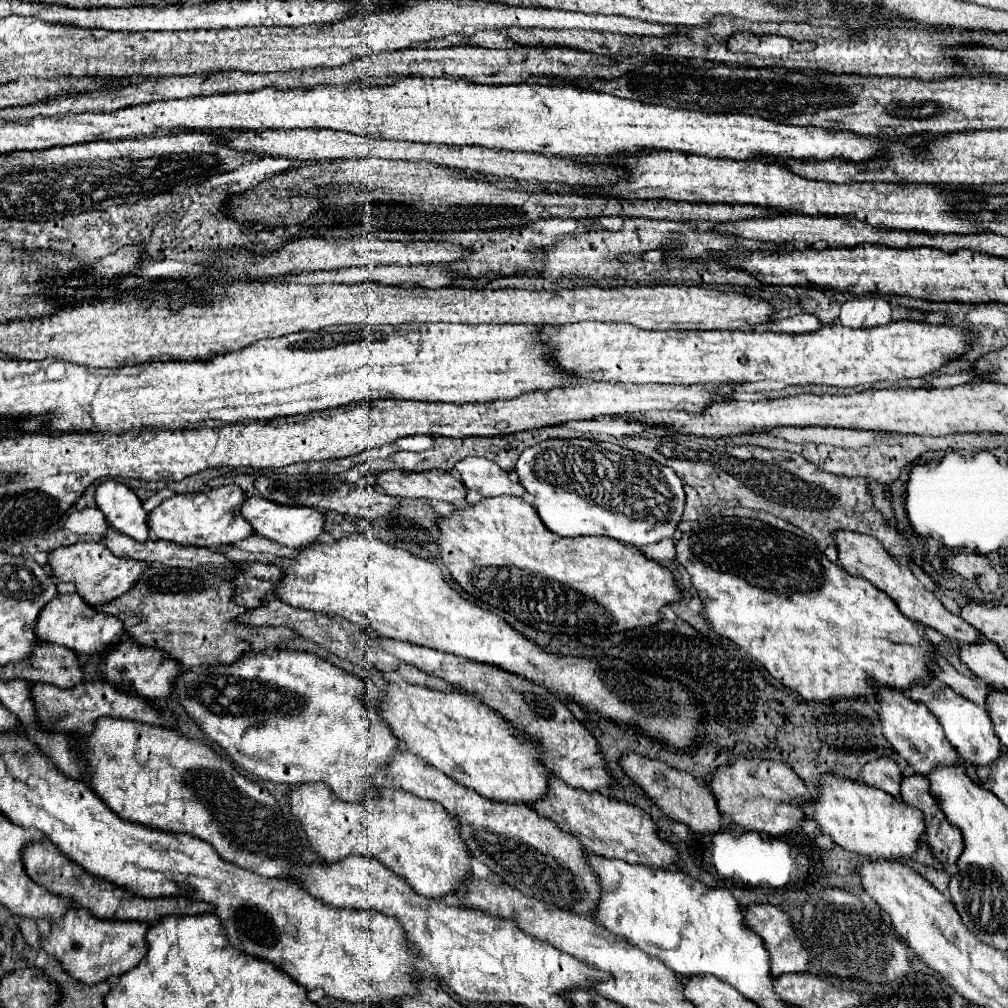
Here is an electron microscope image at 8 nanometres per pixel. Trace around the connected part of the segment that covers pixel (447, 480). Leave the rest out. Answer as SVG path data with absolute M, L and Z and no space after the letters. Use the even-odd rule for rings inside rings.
M389 470L377 476L379 486L395 496L395 498L427 498L427 500L443 500L449 504L461 502L467 496L467 488L459 478L451 476L451 472L431 470L431 472L403 472Z

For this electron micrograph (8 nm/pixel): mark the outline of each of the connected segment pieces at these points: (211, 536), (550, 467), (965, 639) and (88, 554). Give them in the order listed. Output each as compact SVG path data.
M219 486L209 492L197 494L173 494L149 514L149 528L161 540L221 550L255 534L251 524L247 524L247 520L241 516L243 502L245 494L239 486Z
M545 440L523 450L515 472L523 488L535 498L533 504L543 524L559 536L609 536L635 548L671 538L685 510L681 478L669 466L657 464L629 448L593 440Z
M835 532L835 542L837 542L837 548L839 548L839 562L841 566L851 574L851 576L859 576L859 578L865 578L869 580L875 588L879 588L881 592L885 592L897 606L899 610L915 620L915 622L921 622L929 628L935 628L937 632L941 632L943 636L947 636L951 642L963 642L963 644L977 644L981 640L985 640L981 636L981 632L977 632L971 624L967 624L961 616L955 616L951 614L949 610L943 608L941 600L929 592L917 578L915 574L911 572L909 566L905 564L899 564L893 556L889 556L885 552L885 548L871 536L867 534L857 534L857 532Z
M77 542L73 546L57 548L55 552L49 552L49 564L51 564L53 576L57 576L61 582L75 580L77 594L93 606L109 604L115 598L123 596L127 588L137 584L137 580L141 580L143 572L149 568L147 562L119 558L119 556L115 558L115 554L111 554L111 550L103 542Z

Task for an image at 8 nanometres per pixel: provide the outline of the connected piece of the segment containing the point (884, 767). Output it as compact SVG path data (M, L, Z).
M879 758L875 762L865 764L861 770L861 780L867 786L881 788L893 796L899 794L901 778L903 776L899 776L899 768L897 768L895 760L891 760L891 758Z

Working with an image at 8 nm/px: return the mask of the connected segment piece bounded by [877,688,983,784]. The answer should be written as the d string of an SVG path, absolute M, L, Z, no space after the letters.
M881 688L877 692L877 700L881 704L879 720L881 720L881 726L883 726L883 736L897 750L897 754L909 762L909 766L917 774L929 774L937 766L959 766L959 768L965 770L965 774L975 784L983 784L983 780L977 776L977 768L967 764L959 756L959 752L947 742L947 738L943 736L943 728L939 728L939 722L927 710L925 704L915 702L907 694L901 694L901 692L895 692L895 690L889 690L889 688Z

